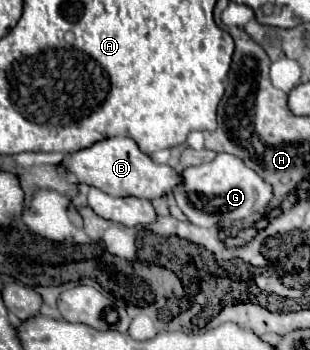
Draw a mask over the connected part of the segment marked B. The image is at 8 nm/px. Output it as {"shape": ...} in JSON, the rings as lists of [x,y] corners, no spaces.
{"shape":[[[131,137],[105,139],[101,143],[95,143],[93,147],[87,147],[85,151],[73,153],[61,165],[65,165],[79,179],[79,183],[97,187],[113,197],[139,197],[153,201],[173,193],[179,185],[185,183],[179,169],[155,163],[151,155],[143,153]]]}

